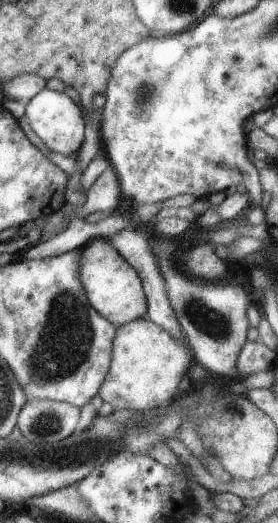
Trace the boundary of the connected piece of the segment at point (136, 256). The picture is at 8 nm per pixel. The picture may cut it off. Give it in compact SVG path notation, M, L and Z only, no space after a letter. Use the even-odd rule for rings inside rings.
M121 230L107 238L107 241L119 252L119 255L137 272L146 297L146 316L157 327L165 330L173 339L184 339L184 333L172 310L160 267L156 264L156 257L150 244L151 235L140 230Z

